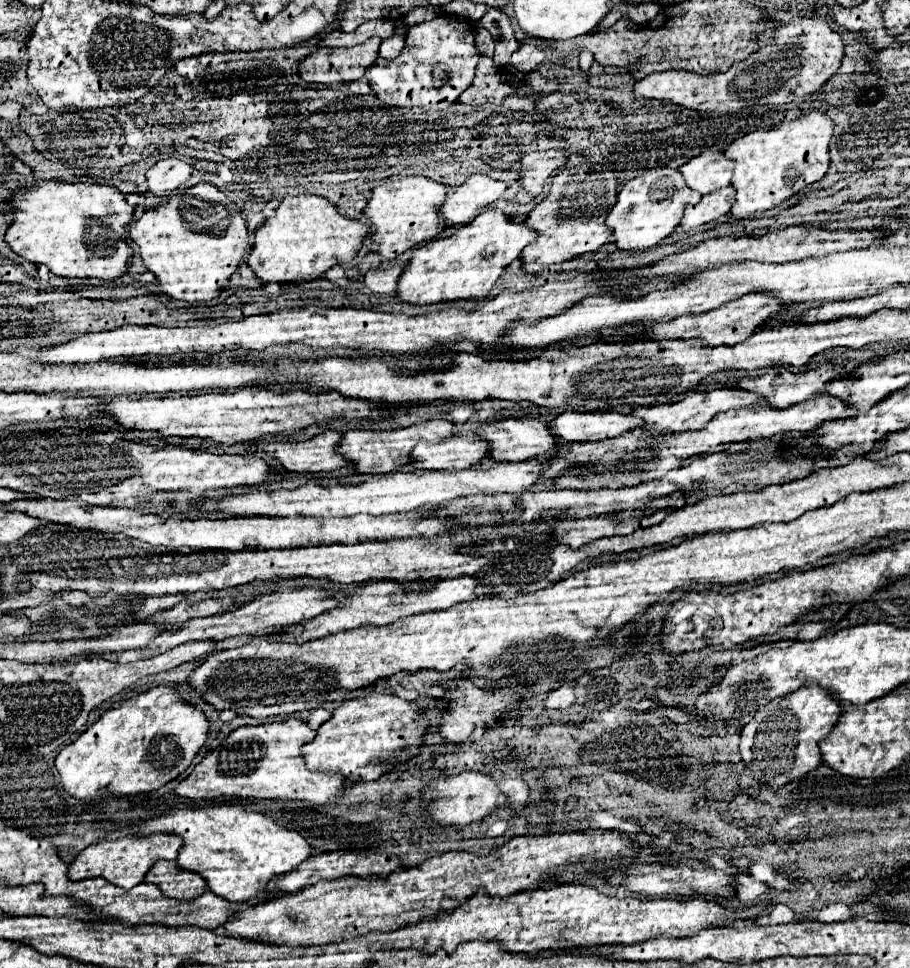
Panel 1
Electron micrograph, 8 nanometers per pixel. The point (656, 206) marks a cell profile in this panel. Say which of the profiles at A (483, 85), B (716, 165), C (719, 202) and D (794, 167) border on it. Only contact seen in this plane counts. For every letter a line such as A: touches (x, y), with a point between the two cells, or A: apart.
A: apart
B: touches (687, 184)
C: touches (687, 206)
D: apart

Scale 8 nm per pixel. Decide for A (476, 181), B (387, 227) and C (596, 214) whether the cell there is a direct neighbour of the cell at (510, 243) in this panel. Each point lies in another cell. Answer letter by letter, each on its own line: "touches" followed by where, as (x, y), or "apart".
A: touches (468, 223)
B: touches (424, 241)
C: touches (535, 238)

